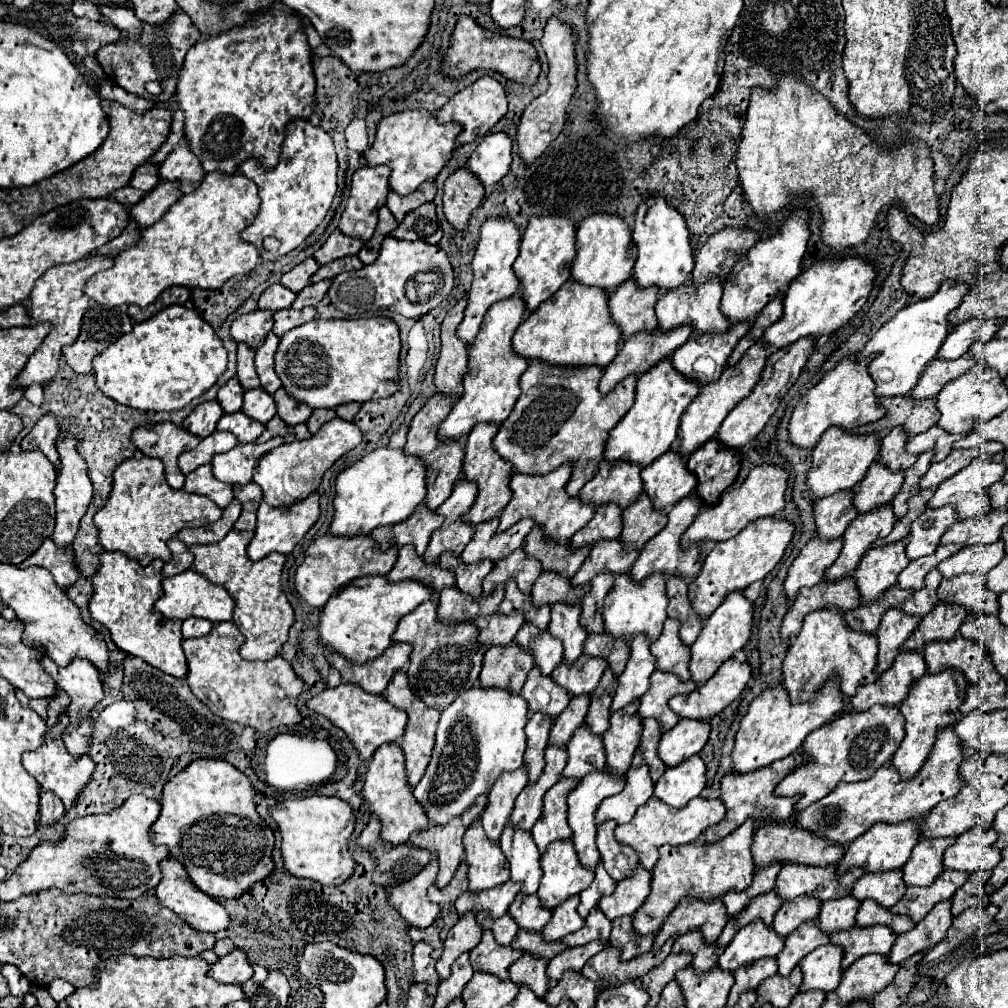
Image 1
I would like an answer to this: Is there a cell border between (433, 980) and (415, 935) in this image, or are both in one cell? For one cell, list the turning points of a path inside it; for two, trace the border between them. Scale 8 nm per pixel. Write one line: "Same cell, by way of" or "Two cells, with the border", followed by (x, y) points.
Two cells, with the border (413, 945), (416, 945), (418, 942), (427, 942), (428, 944), (430, 944), (430, 946), (432, 946), (432, 956), (437, 961)

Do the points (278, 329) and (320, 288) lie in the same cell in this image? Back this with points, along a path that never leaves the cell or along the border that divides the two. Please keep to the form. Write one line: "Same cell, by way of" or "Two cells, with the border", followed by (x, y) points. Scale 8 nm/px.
Two cells, with the border (292, 307), (296, 310), (301, 310), (305, 307), (316, 307)

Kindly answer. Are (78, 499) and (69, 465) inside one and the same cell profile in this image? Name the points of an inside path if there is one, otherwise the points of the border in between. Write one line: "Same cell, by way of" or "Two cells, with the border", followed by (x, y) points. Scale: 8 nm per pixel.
Same cell, by way of (78, 486)

